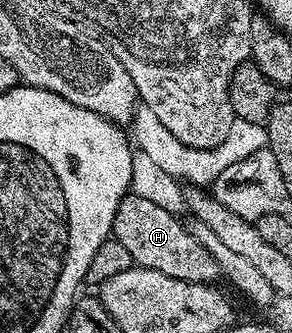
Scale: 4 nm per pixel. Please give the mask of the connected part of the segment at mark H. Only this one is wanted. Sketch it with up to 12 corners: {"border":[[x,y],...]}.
{"border":[[130,193],[111,235],[134,266],[214,284],[217,261],[184,220]]}

